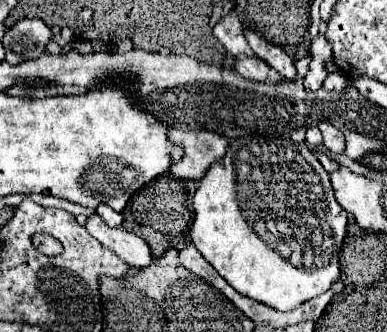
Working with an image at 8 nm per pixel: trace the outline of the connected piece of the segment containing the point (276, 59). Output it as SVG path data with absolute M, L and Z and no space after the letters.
M243 29L243 35L245 35L249 47L255 51L255 55L257 55L259 59L263 59L263 61L267 61L271 67L275 67L285 79L297 77L293 59L291 59L281 47L265 41L265 39L259 37L257 33L253 33L251 29Z

